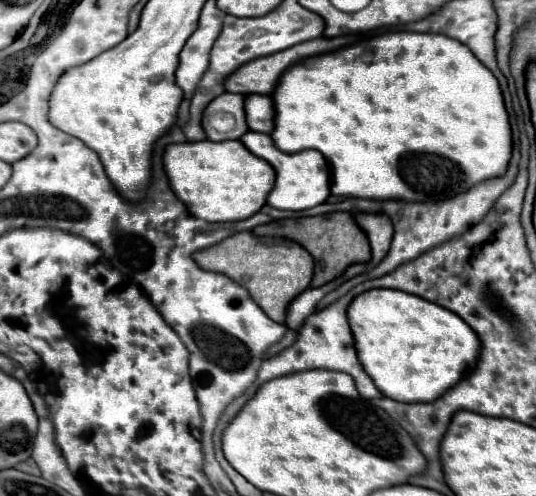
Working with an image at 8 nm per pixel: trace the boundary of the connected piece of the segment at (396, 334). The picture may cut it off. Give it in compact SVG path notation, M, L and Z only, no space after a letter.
M371 289L347 309L355 347L377 389L405 403L431 403L477 367L479 335L453 311L397 289Z

